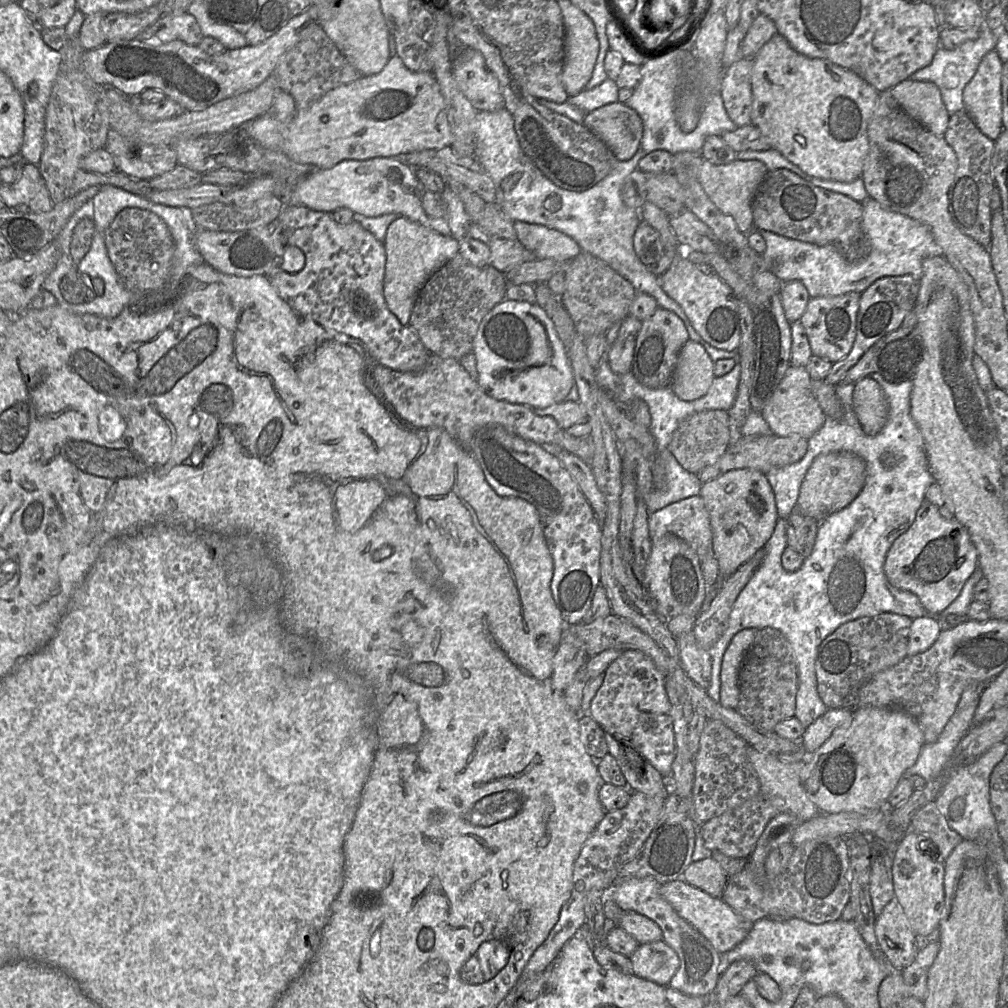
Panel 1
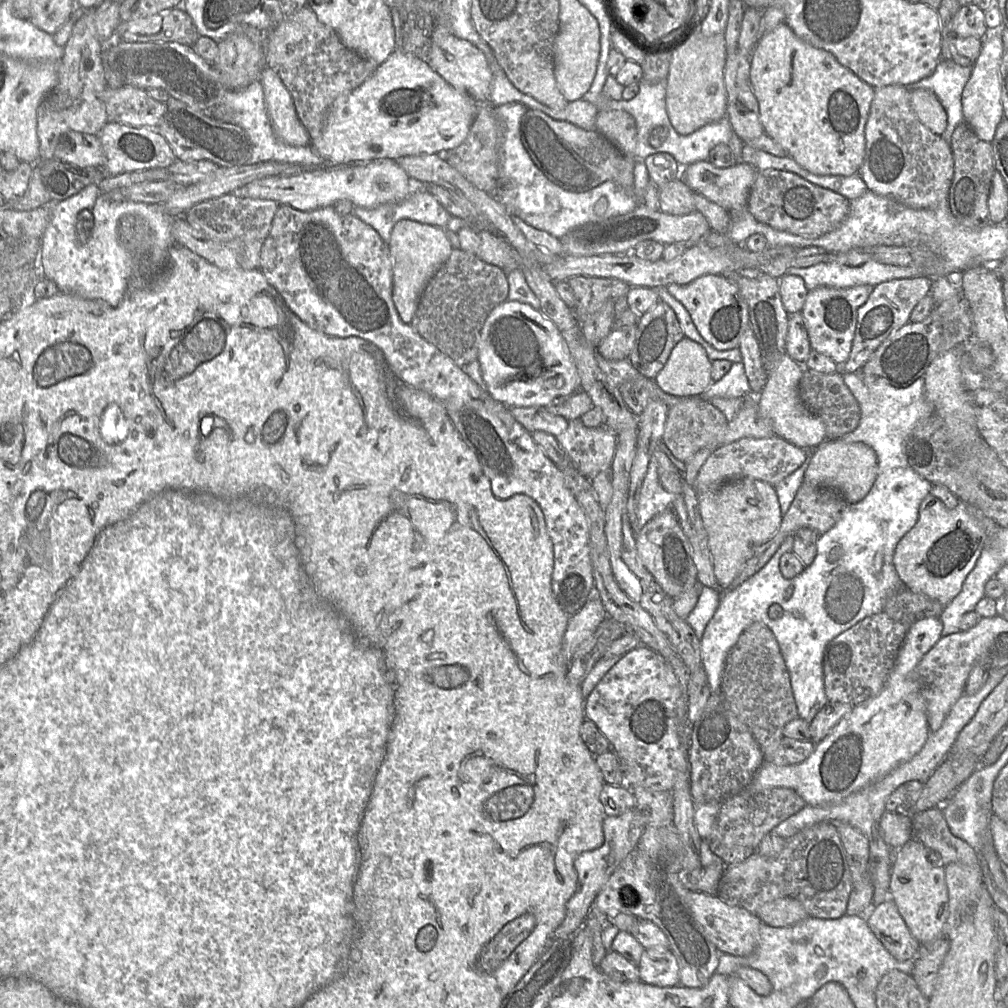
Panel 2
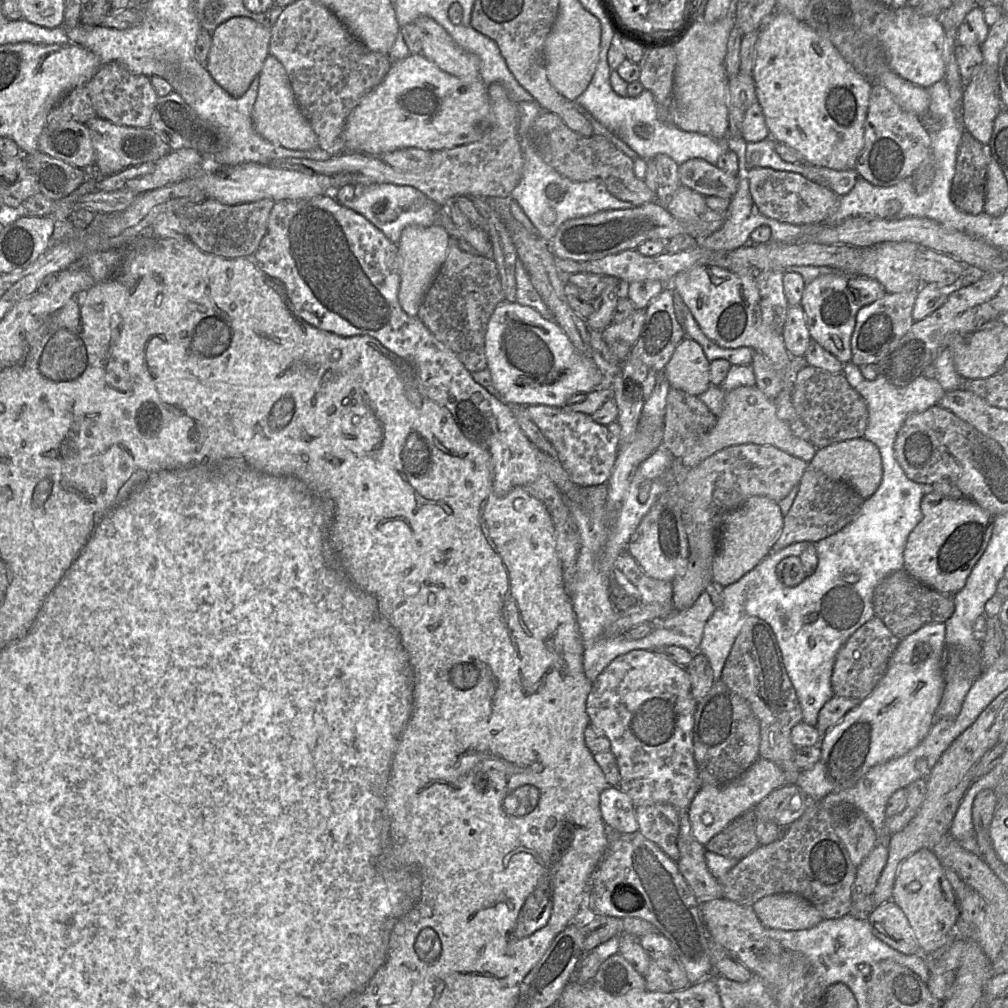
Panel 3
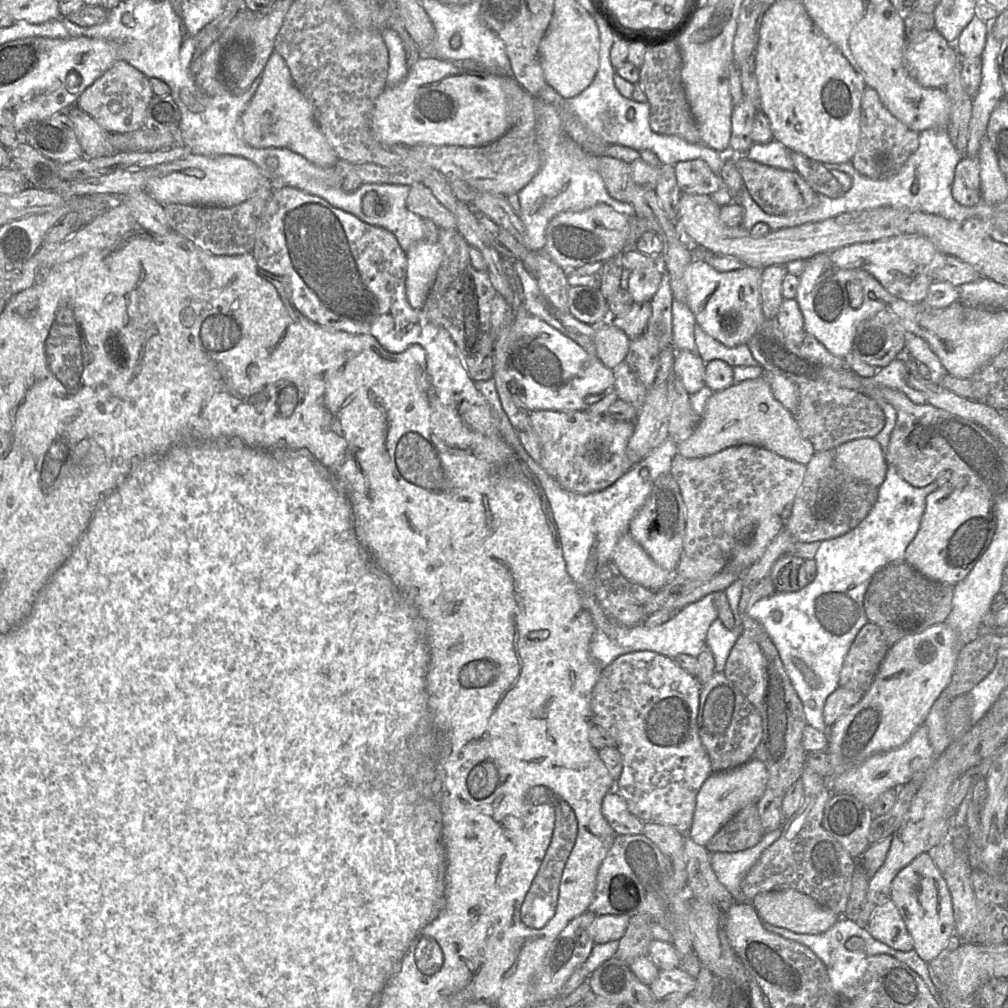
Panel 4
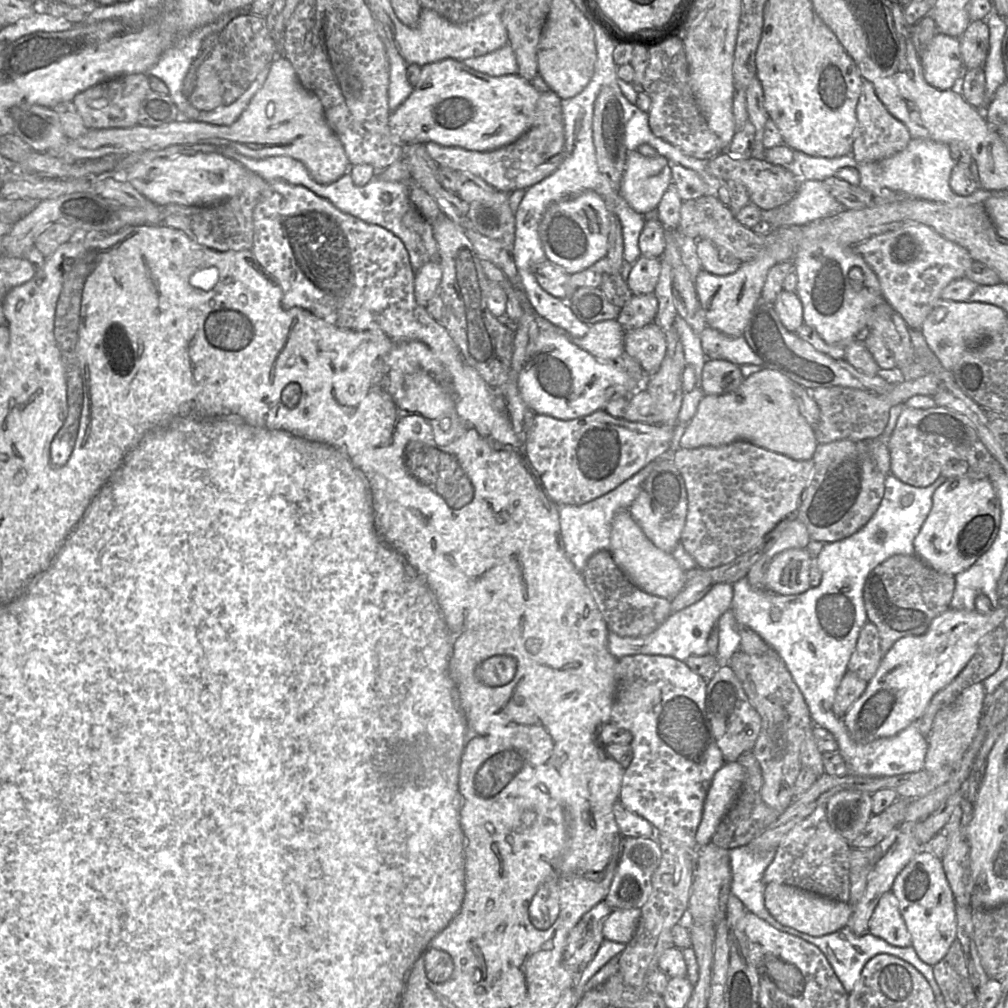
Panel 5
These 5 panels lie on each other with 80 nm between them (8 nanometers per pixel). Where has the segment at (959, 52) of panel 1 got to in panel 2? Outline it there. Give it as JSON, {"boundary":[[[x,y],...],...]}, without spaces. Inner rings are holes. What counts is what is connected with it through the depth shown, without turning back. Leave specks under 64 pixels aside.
{"boundary":[[[941,58],[934,72],[910,88],[932,91],[947,113],[947,127],[941,137],[950,144],[955,128],[964,121],[962,92],[968,82],[973,66],[961,66],[952,59]]]}

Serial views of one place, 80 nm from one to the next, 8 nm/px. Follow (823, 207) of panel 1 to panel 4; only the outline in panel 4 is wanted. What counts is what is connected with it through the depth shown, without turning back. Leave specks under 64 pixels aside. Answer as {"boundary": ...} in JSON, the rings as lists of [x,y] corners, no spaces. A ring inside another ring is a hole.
{"boundary":[[[731,156],[741,176],[743,186],[747,189],[752,200],[766,214],[786,215],[804,210],[814,204],[817,194],[795,170],[788,171],[766,166],[745,156]]]}

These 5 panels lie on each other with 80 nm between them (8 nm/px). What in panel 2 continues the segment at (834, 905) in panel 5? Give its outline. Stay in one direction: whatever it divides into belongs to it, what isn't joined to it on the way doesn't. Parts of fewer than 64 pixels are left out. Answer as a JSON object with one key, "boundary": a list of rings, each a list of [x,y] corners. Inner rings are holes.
{"boundary":[[[789,897],[766,902],[755,915],[761,923],[779,928],[792,926],[809,917],[801,902]]]}

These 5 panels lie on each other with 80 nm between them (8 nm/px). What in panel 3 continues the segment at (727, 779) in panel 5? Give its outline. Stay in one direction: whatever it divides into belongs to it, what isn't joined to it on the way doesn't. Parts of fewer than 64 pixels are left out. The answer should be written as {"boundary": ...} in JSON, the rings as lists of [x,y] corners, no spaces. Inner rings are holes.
{"boundary":[[[758,758],[740,777],[726,785],[701,786],[688,809],[694,838],[705,846],[710,839],[721,832],[734,819],[752,810],[772,791],[785,785],[794,785],[787,784],[786,773],[772,761]]]}

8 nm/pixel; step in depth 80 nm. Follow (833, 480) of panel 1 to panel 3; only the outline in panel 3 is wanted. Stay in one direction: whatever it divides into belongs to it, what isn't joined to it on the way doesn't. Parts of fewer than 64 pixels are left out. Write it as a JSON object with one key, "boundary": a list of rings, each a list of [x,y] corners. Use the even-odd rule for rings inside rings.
{"boundary":[[[855,438],[817,449],[808,465],[832,479],[849,484],[862,498],[873,495],[881,484],[883,466],[878,447],[865,438]]]}

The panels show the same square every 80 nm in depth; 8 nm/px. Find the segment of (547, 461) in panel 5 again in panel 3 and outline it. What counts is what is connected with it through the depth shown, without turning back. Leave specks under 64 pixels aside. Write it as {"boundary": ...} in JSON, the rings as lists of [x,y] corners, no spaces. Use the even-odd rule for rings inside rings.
{"boundary":[[[547,405],[526,406],[526,411],[531,421],[553,445],[563,468],[577,486],[590,487],[607,483],[620,449],[621,427],[618,422],[601,425],[590,415]]]}

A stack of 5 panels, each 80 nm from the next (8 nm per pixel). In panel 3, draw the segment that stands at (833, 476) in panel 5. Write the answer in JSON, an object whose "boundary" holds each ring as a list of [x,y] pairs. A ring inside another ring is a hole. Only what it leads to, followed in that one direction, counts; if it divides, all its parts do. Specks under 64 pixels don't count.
{"boundary":[[[808,465],[798,484],[796,498],[783,518],[782,531],[771,552],[776,553],[795,542],[816,543],[840,531],[858,516],[865,500],[846,482],[832,479]]]}

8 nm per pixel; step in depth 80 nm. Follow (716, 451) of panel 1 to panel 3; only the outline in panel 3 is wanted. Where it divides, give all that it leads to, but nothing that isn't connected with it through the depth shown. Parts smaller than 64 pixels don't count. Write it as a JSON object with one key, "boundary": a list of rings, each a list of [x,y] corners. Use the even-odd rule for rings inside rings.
{"boundary":[[[670,387],[666,399],[662,445],[675,458],[683,457],[715,425],[717,416],[697,396]]]}

